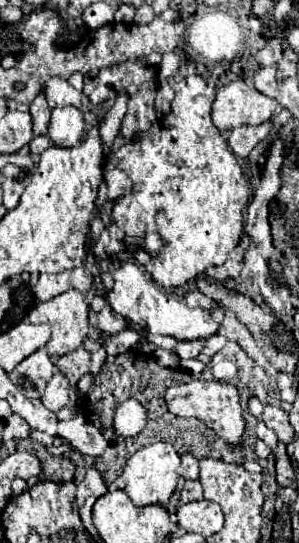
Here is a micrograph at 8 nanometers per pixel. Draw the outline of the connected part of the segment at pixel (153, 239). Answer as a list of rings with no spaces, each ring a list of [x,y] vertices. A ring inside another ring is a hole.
[[[149,232],[147,236],[145,236],[145,244],[143,244],[143,248],[153,256],[153,254],[157,254],[157,250],[163,246],[163,242],[161,242],[161,238],[159,238],[159,234],[157,232]]]

